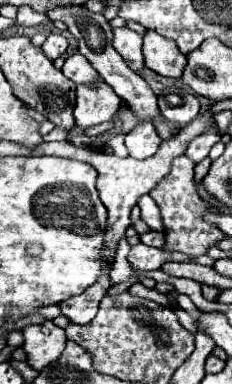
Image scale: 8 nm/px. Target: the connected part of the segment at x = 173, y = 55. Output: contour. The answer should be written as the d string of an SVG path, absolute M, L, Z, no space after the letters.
M148 31L144 35L144 59L146 67L156 71L162 77L182 77L186 67L186 55L178 51L176 43L158 35L156 31Z

